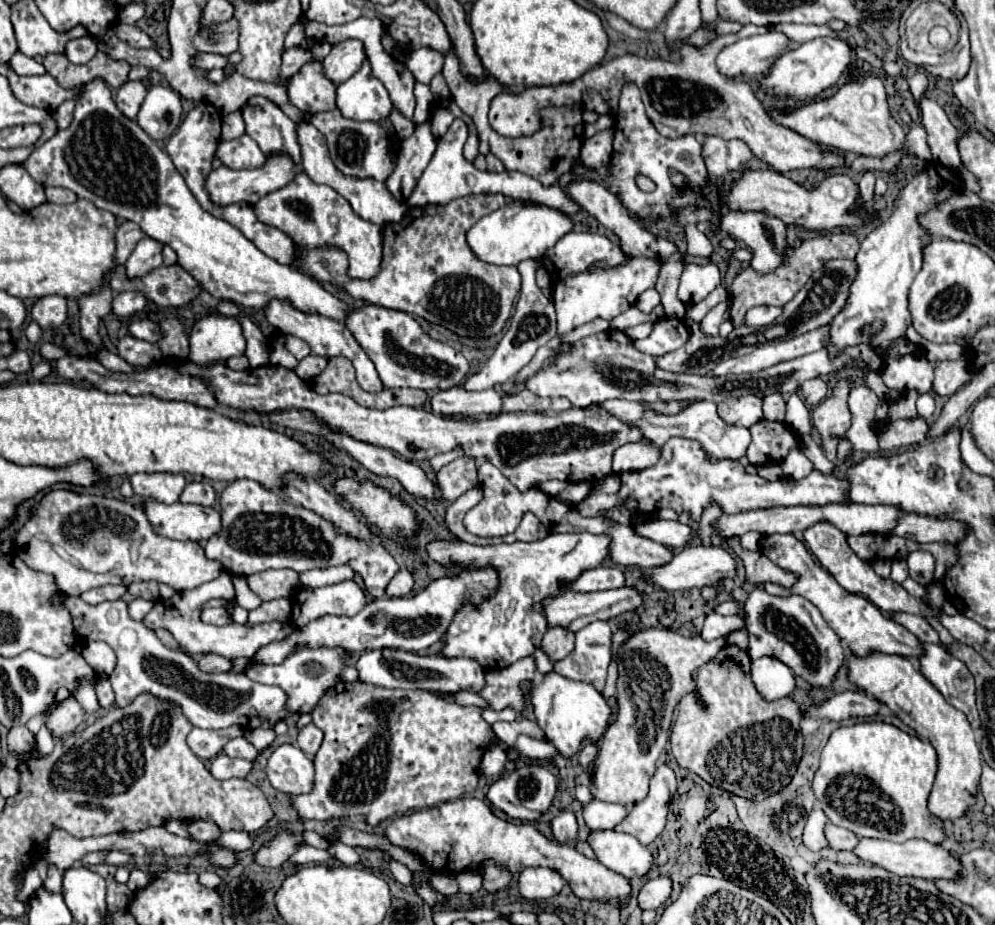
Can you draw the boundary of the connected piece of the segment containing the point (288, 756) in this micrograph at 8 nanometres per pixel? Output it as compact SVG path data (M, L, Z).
M284 743L268 757L266 763L266 775L274 789L298 795L308 793L312 789L314 781L314 763L304 755L302 749Z

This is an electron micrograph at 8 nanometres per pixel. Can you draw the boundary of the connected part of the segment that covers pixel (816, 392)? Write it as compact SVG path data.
M814 377L814 379L804 381L800 385L800 389L802 389L802 395L804 395L804 399L806 399L806 403L810 407L816 407L826 397L826 391L828 391L826 383L820 377Z

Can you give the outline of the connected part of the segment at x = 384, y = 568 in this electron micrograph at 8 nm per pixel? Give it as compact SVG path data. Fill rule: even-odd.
M238 479L220 493L222 529L204 547L208 559L220 561L232 575L252 575L266 569L324 569L350 565L362 575L372 597L384 597L390 579L400 571L396 559L384 547L368 547L346 535L336 535L334 527L314 511L290 505L282 495L272 493L260 483Z

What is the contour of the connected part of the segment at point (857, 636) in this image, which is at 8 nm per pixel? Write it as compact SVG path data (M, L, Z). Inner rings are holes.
M786 533L786 535L766 535L762 541L762 553L776 563L780 569L796 575L796 583L786 589L782 585L776 583L764 583L764 591L772 593L772 595L802 595L808 601L812 601L822 617L826 619L828 627L836 631L836 635L848 645L848 649L856 655L866 655L870 651L880 651L880 653L890 653L890 655L904 655L904 657L920 657L922 647L920 641L904 627L900 627L896 621L892 621L890 617L884 617L884 613L866 597L858 595L858 593L850 593L844 587L840 587L836 583L836 579L814 559L814 555L808 551L806 543L796 539L794 535Z

